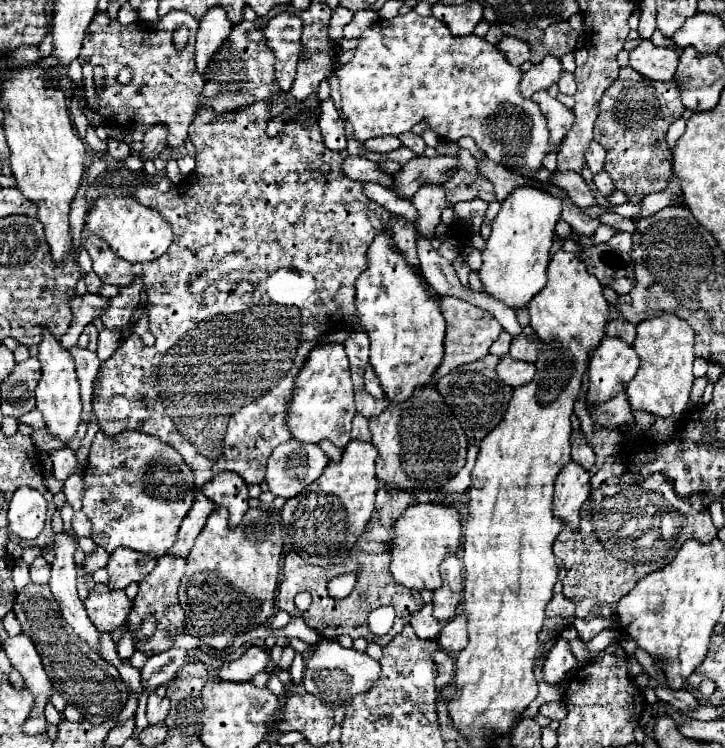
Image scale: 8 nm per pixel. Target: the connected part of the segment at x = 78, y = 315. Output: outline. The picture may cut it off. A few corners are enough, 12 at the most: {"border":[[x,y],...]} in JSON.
{"border":[[99,294],[73,298],[75,320],[69,332],[59,338],[65,350],[93,318],[103,314],[111,298]]}

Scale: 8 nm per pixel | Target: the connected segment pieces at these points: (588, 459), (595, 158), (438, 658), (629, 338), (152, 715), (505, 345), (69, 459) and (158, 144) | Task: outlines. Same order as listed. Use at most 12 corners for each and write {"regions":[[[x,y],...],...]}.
{"regions":[[[581,430],[571,434],[571,458],[591,470],[595,452]],[[597,142],[587,148],[591,174],[603,170],[605,152]],[[433,652],[439,676],[435,680],[437,688],[451,684],[455,678],[455,664],[451,656]],[[621,316],[607,322],[607,336],[619,336],[627,344],[635,340],[635,326]],[[151,694],[146,707],[149,724],[165,720],[169,698]],[[501,332],[491,346],[491,354],[505,356],[509,352],[511,334]],[[69,446],[51,452],[53,476],[67,480],[79,466]],[[163,124],[145,132],[141,156],[155,158],[165,148]]]}

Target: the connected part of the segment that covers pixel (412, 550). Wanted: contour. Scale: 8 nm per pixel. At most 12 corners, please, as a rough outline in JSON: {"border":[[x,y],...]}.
{"border":[[413,504],[391,526],[389,572],[435,590],[439,564],[461,544],[461,516]]}

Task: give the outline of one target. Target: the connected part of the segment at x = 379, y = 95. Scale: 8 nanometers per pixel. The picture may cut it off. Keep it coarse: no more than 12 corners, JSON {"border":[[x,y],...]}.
{"border":[[415,10],[335,72],[355,140],[425,118],[527,180],[549,152],[523,70]]}

